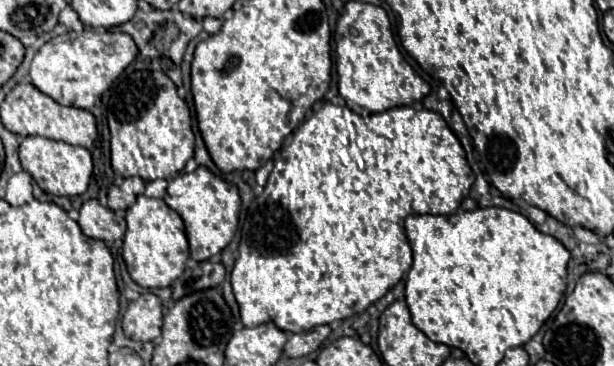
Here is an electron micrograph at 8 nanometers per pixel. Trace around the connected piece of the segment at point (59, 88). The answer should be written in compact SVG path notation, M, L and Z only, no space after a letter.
M66 32L62 36L54 36L36 52L30 66L30 78L38 90L56 98L56 102L88 110L136 56L138 46L124 32Z

